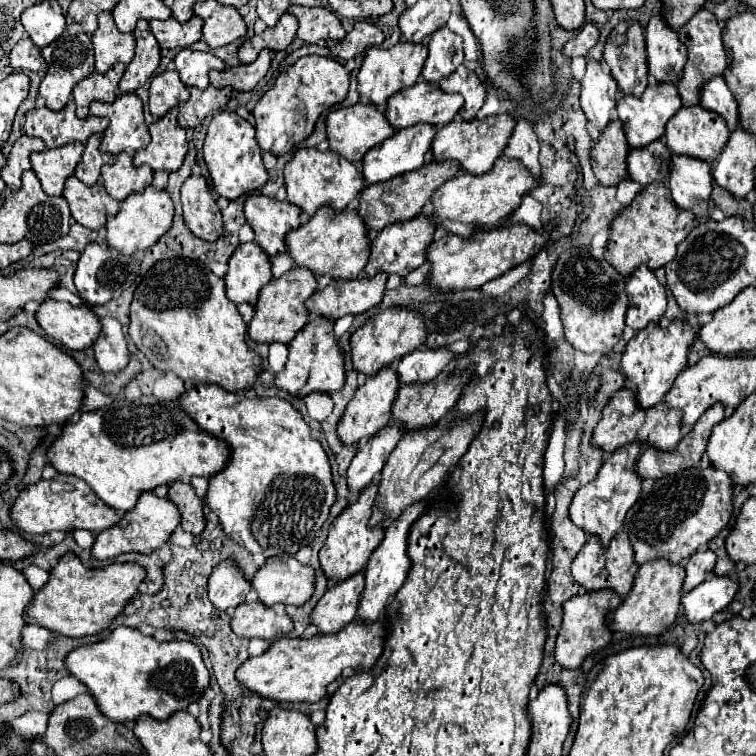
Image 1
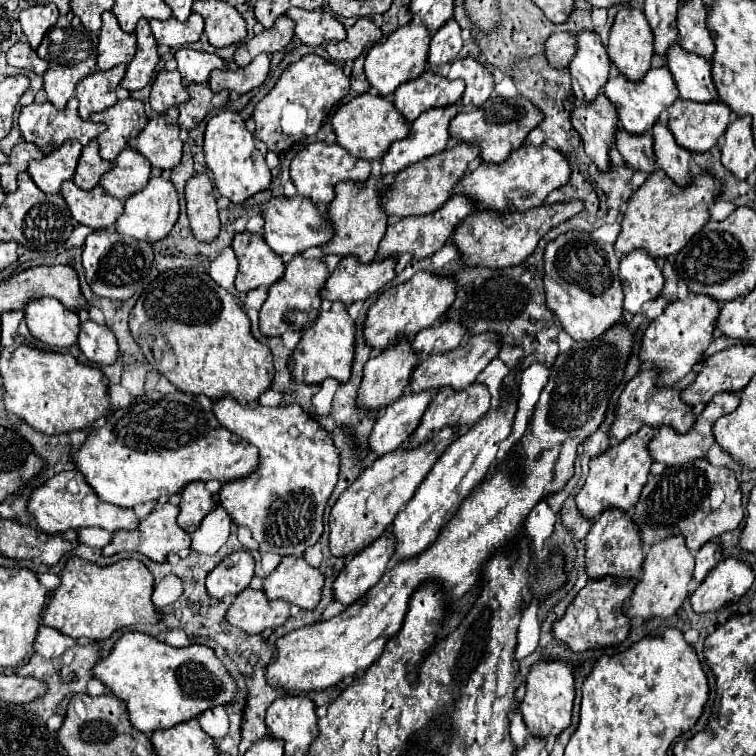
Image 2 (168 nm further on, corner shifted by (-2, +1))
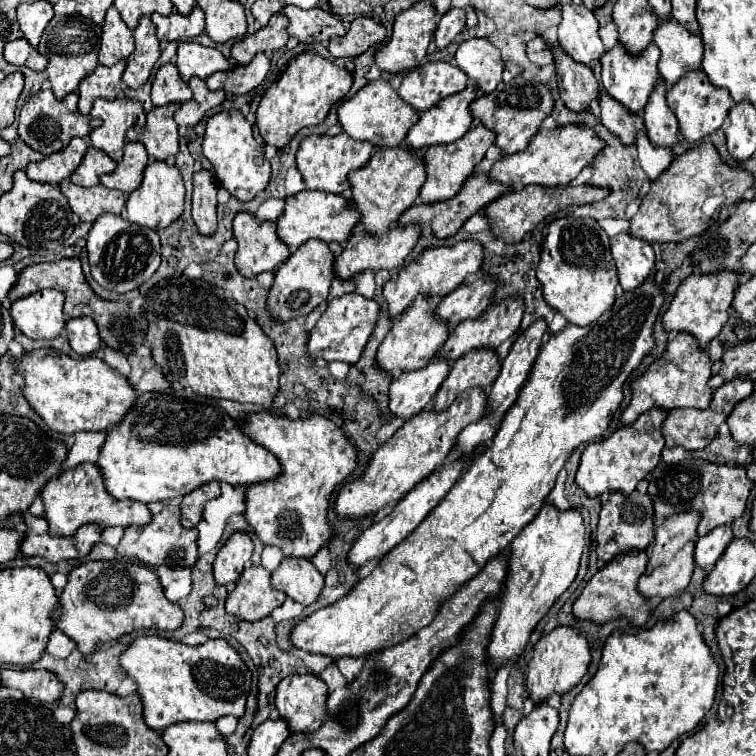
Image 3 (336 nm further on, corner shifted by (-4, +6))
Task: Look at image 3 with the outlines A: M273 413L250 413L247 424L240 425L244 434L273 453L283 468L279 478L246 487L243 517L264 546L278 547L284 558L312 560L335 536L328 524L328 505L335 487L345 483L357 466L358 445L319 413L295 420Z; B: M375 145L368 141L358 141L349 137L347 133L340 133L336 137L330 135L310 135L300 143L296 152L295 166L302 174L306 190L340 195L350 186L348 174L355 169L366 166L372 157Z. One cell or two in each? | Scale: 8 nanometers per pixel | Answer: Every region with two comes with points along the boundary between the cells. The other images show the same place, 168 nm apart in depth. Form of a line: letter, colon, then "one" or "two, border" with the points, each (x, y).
A: one
B: one

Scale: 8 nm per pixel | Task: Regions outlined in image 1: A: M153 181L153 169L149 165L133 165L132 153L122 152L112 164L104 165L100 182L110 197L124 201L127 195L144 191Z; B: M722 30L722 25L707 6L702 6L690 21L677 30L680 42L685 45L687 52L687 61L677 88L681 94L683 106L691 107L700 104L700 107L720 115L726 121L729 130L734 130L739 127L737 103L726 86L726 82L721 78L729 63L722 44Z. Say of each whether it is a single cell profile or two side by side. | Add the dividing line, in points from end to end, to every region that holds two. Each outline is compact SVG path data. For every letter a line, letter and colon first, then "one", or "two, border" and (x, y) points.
A: one
B: two, border (720, 76), (717, 74), (712, 76), (699, 89), (699, 103)

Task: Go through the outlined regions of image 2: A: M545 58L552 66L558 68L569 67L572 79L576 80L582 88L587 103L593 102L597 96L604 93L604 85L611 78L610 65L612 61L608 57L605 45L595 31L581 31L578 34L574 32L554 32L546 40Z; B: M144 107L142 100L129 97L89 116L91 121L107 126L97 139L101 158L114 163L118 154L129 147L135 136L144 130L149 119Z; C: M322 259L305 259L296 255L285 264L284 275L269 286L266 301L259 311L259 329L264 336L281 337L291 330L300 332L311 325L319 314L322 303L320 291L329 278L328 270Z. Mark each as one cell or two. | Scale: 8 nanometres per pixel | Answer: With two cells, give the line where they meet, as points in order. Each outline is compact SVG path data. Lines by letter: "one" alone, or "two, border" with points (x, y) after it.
A: two, border (577, 34), (577, 51), (569, 62), (569, 66)
B: one
C: one

